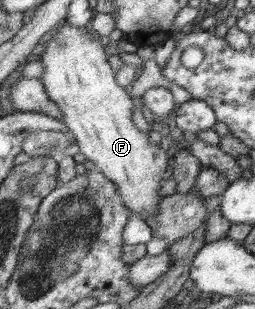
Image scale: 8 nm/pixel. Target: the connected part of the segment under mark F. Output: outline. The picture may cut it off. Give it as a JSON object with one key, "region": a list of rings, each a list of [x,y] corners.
{"region":[[[67,21],[63,26],[59,26],[57,32],[53,32],[50,41],[45,44],[46,50],[37,57],[44,68],[39,80],[43,83],[50,100],[60,108],[64,124],[71,131],[78,152],[82,153],[86,160],[92,161],[96,169],[106,178],[112,180],[116,190],[120,191],[120,199],[124,201],[130,214],[140,216],[142,219],[148,215],[156,215],[160,197],[164,197],[158,192],[158,187],[160,187],[162,179],[166,179],[166,175],[169,175],[170,163],[165,150],[151,144],[148,140],[148,134],[138,130],[134,124],[132,98],[125,89],[117,84],[115,72],[108,63],[109,57],[105,48],[96,40],[96,36],[88,32],[85,27],[77,28]]]}

